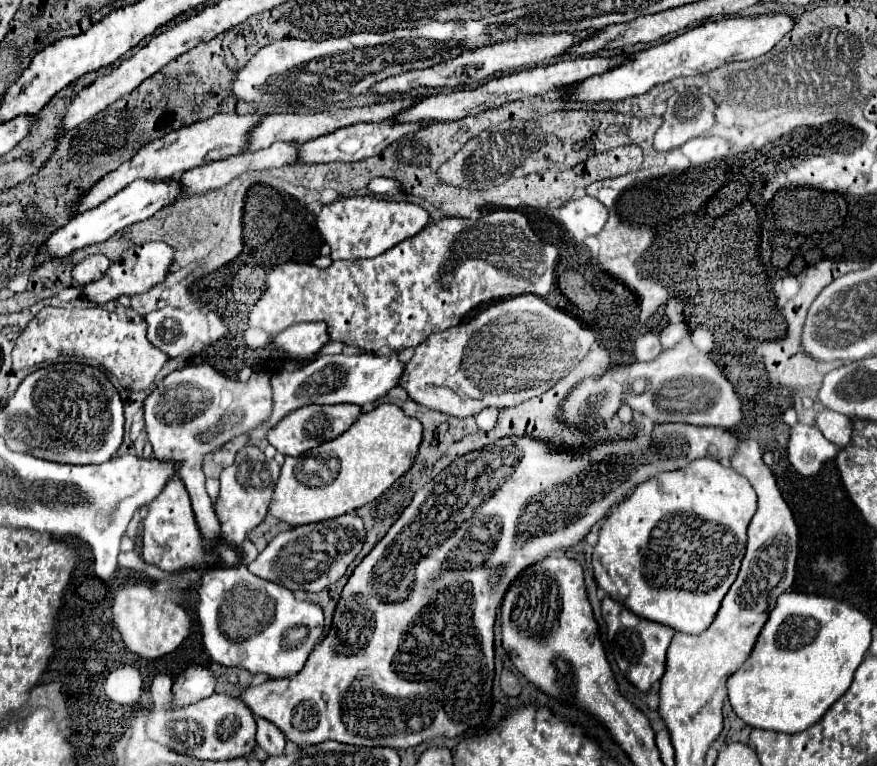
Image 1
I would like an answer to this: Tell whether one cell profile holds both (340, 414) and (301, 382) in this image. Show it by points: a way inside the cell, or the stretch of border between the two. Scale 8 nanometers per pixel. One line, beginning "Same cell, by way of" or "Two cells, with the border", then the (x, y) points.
Two cells, with the border (265, 432), (273, 429), (286, 415), (306, 405), (354, 404), (362, 407)

